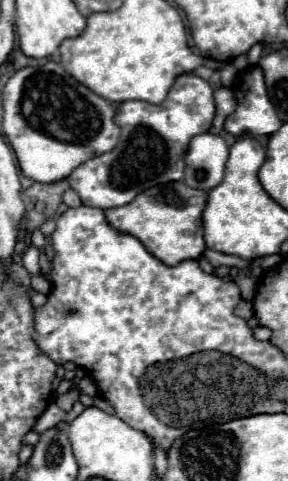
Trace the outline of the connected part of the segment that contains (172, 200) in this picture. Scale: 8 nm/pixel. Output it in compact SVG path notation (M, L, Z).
M170 182L162 186L148 188L140 192L130 204L106 210L108 222L138 240L168 266L176 266L184 260L196 260L204 252L204 230L202 230L202 210L206 206L208 194L204 190L194 190L184 182Z

